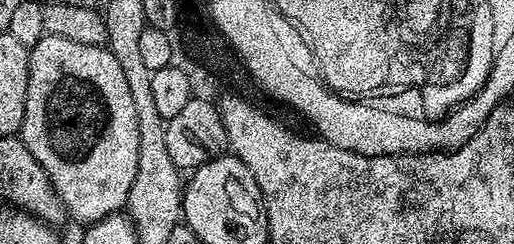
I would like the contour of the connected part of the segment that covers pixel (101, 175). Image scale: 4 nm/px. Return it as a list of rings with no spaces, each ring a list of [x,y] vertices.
[[[45,35],[31,48],[25,112],[19,137],[27,145],[31,157],[35,157],[35,161],[39,161],[39,165],[43,165],[43,173],[47,173],[55,193],[59,193],[70,220],[78,219],[83,223],[82,225],[94,224],[109,215],[118,214],[128,204],[131,181],[135,181],[135,169],[139,169],[139,121],[135,115],[135,101],[131,101],[131,89],[127,89],[127,77],[123,77],[123,65],[119,65],[119,61],[115,61],[108,46],[79,45],[79,41],[66,41],[63,37]]]

